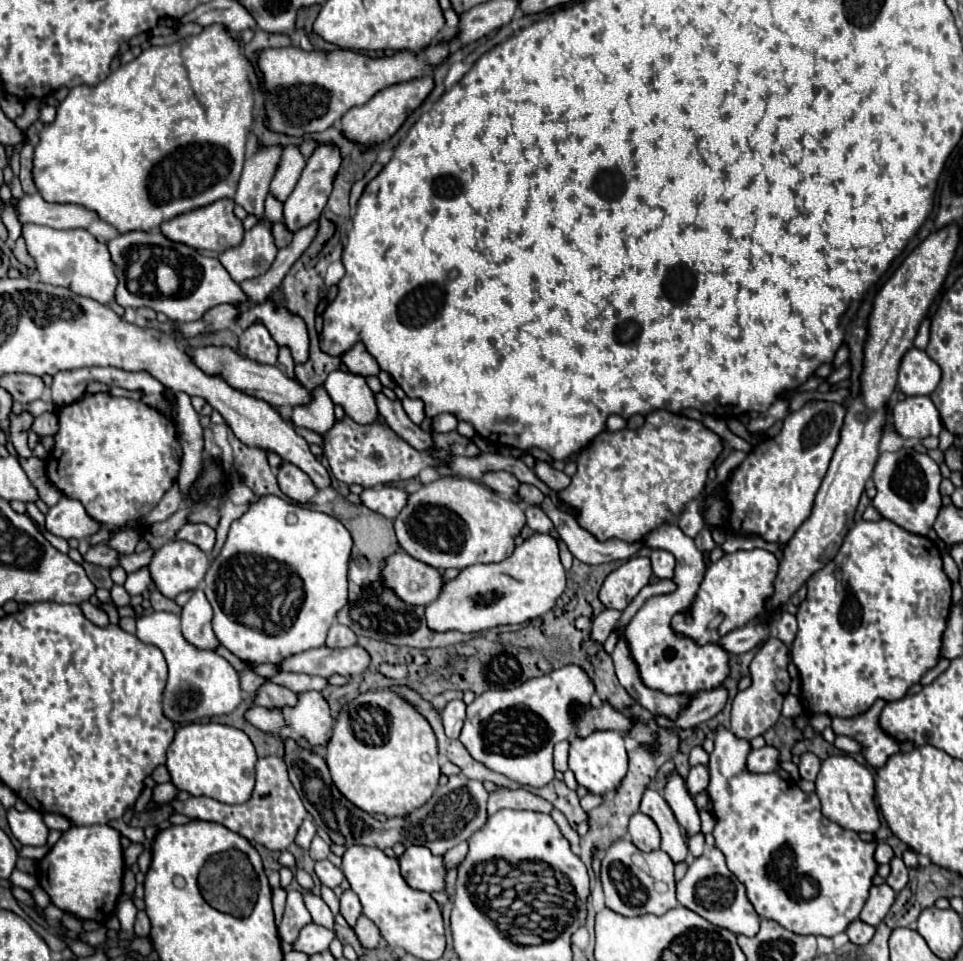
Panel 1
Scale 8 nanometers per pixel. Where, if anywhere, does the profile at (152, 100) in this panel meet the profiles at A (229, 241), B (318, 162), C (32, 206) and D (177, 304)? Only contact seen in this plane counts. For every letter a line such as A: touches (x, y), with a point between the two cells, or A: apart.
A: touches (194, 210)
B: apart
C: touches (69, 202)
D: touches (137, 229)

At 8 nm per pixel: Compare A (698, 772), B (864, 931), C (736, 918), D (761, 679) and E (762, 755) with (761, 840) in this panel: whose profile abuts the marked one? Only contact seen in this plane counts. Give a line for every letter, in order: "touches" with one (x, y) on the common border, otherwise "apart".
A: touches (709, 777)
B: touches (851, 922)
C: touches (738, 880)
D: touches (738, 736)
E: touches (755, 772)

